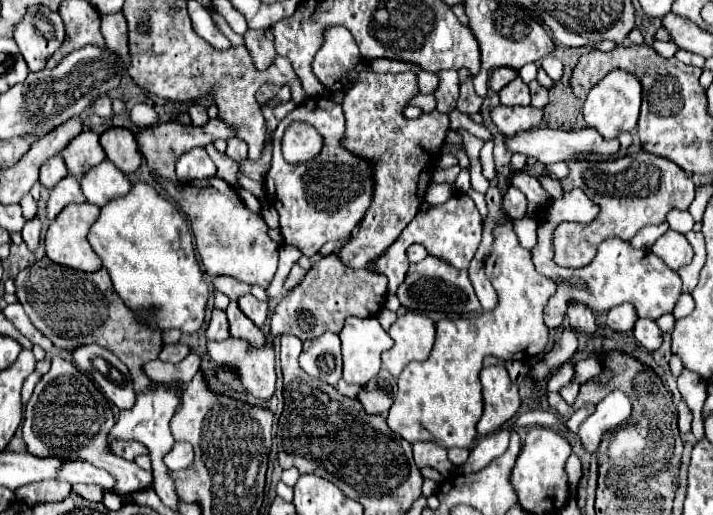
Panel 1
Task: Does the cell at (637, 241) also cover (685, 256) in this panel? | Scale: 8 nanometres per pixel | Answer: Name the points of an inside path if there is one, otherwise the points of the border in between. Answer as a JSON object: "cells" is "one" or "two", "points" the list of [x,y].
{"cells":"two","points":[[651,250],[652,246],[656,243],[656,240],[658,240],[658,238],[660,238],[662,234],[665,234],[670,229]]}

